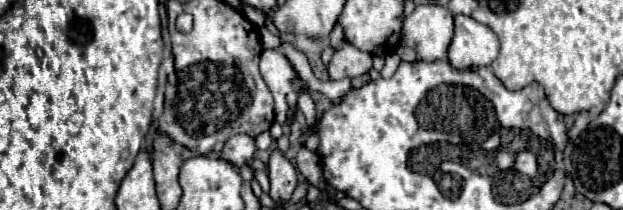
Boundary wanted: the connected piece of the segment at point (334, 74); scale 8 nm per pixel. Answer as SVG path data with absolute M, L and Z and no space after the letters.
M345 42L333 54L327 70L329 70L331 80L359 78L371 70L371 54L365 54L365 52L357 50L355 46L349 46L349 42Z

